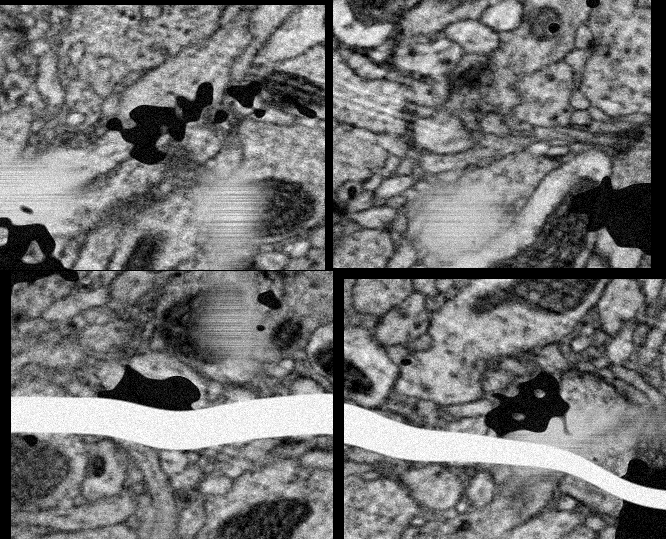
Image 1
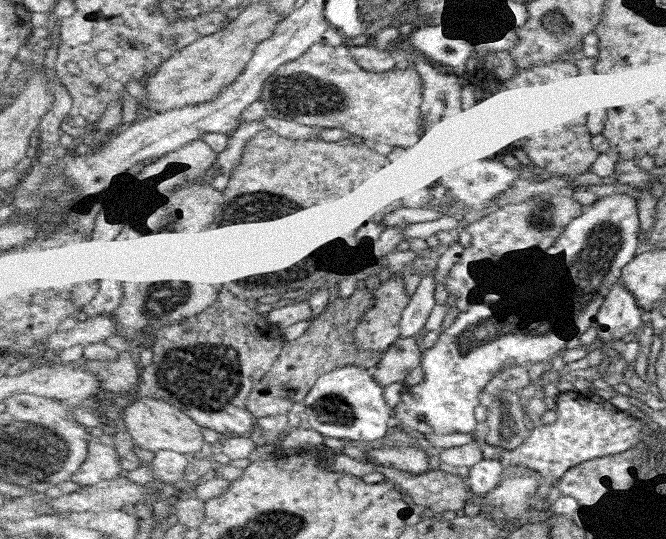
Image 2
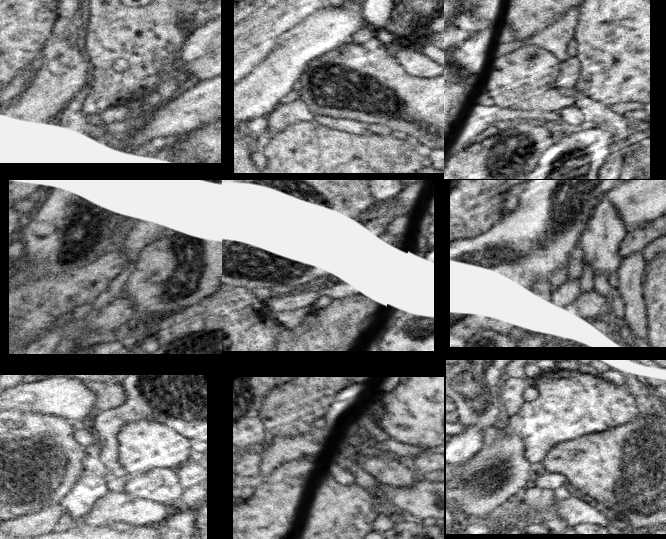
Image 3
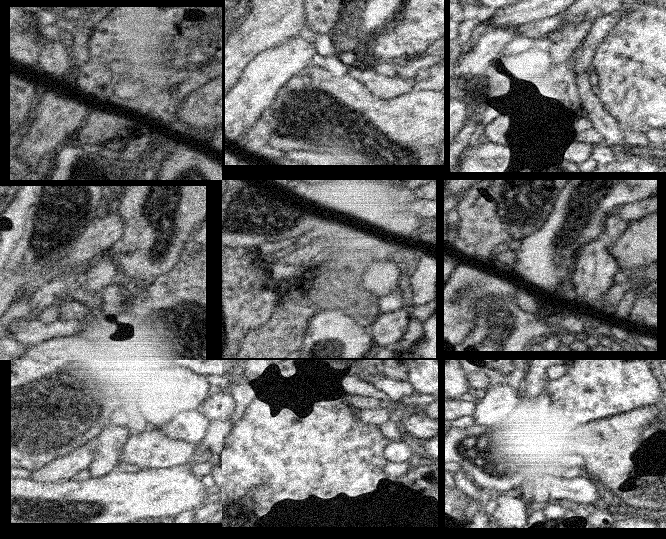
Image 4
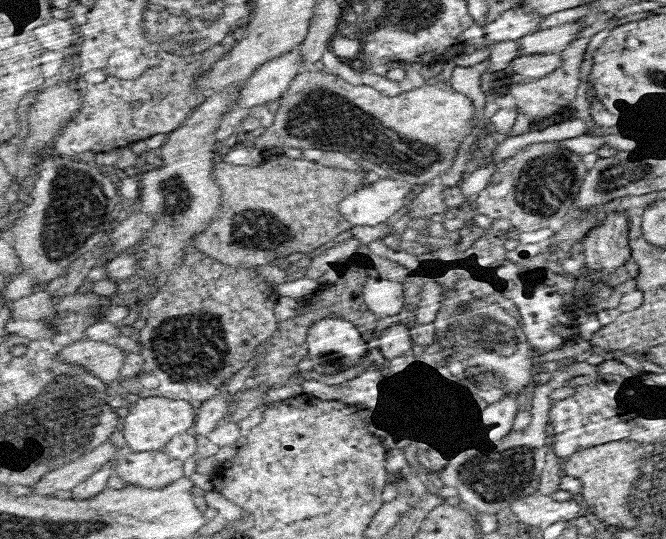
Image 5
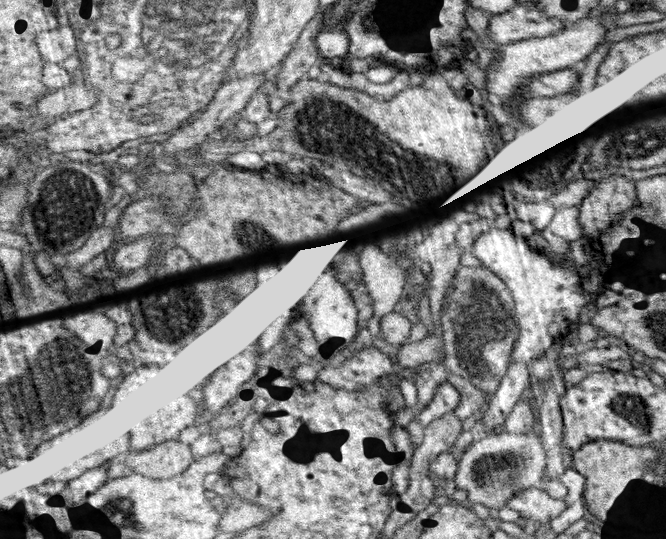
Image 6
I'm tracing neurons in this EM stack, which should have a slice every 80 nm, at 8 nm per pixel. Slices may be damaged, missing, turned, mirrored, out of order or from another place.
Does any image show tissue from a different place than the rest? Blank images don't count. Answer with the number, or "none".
none

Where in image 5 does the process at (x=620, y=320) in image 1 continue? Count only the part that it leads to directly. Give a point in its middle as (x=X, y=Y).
(x=607, y=248)

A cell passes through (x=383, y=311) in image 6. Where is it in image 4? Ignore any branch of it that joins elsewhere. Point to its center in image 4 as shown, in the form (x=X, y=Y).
(x=384, y=277)

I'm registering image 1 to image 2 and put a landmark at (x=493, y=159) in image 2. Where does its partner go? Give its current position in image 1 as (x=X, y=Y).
(x=473, y=115)

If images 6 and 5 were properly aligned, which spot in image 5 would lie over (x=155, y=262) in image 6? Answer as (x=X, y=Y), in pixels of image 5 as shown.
(x=160, y=259)

